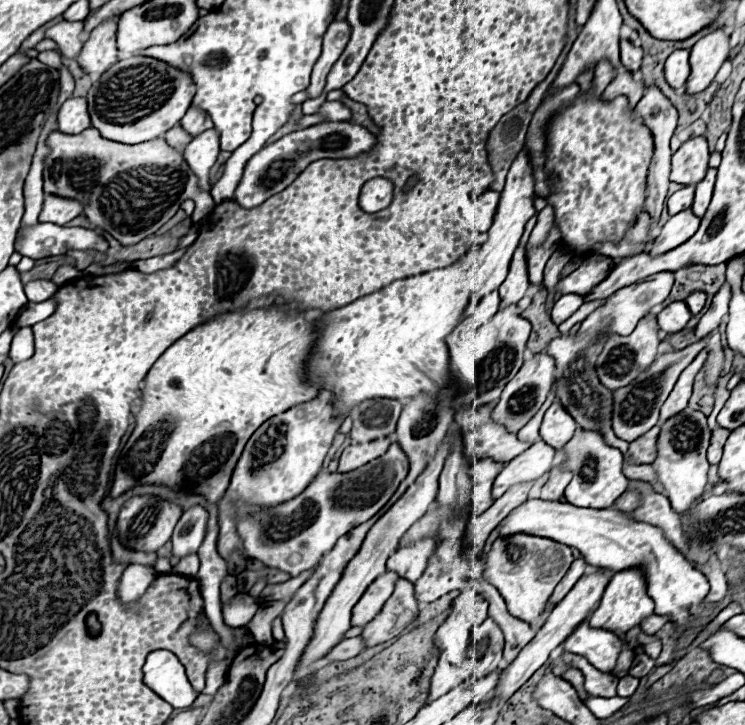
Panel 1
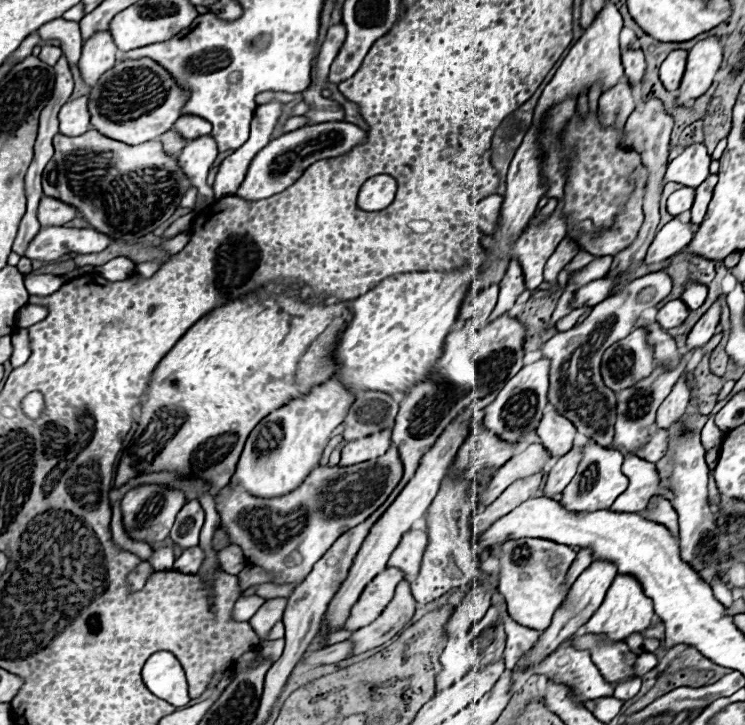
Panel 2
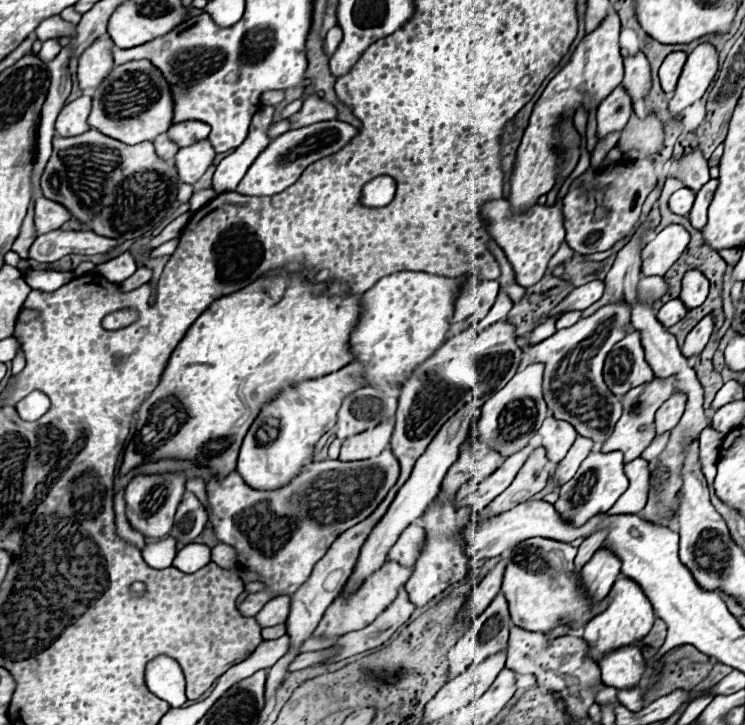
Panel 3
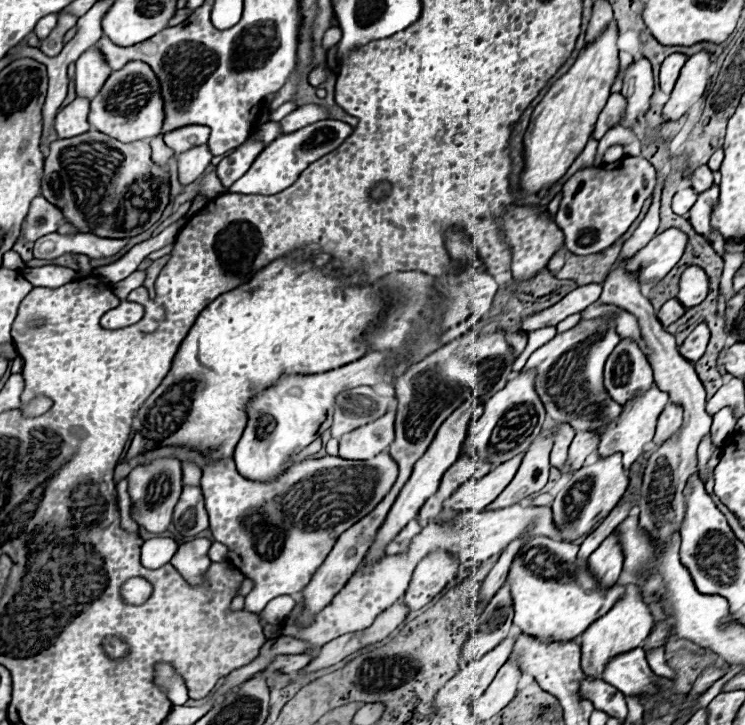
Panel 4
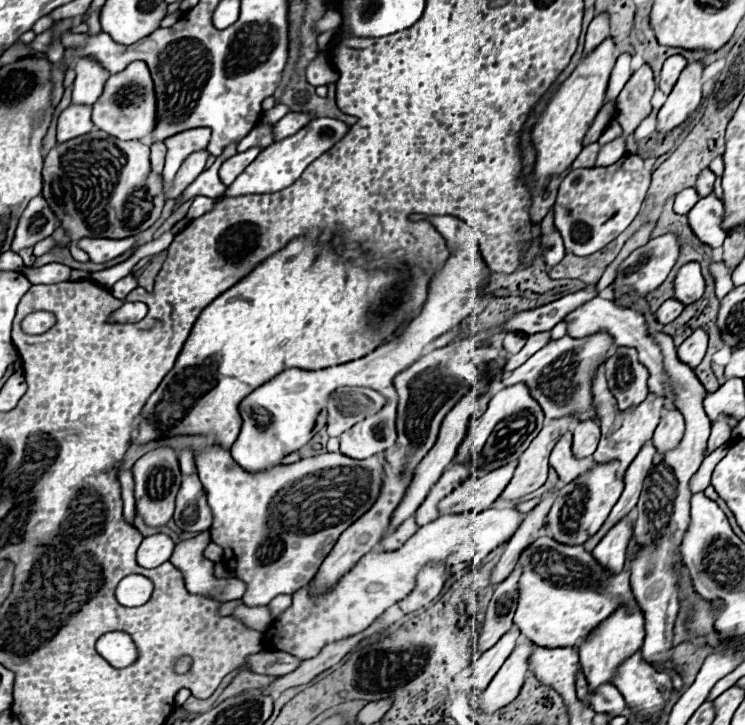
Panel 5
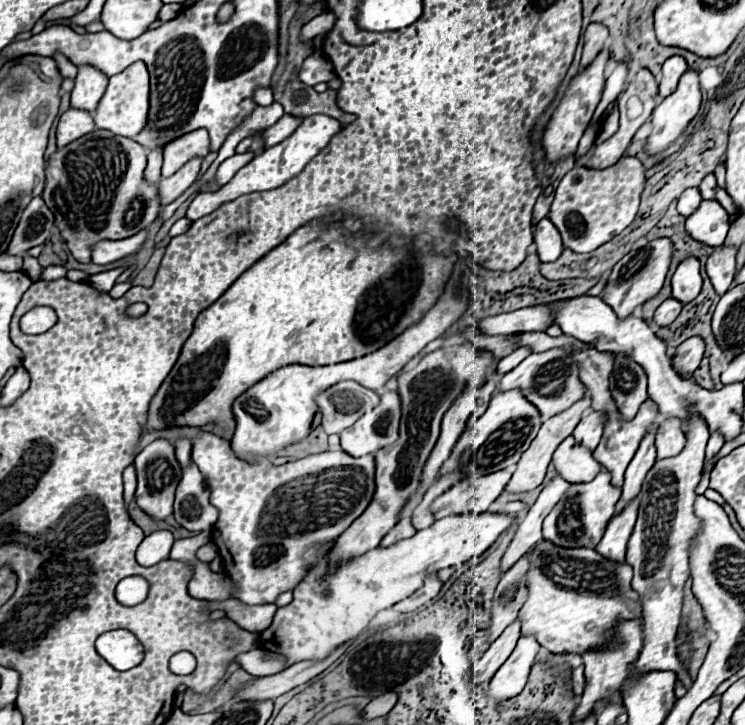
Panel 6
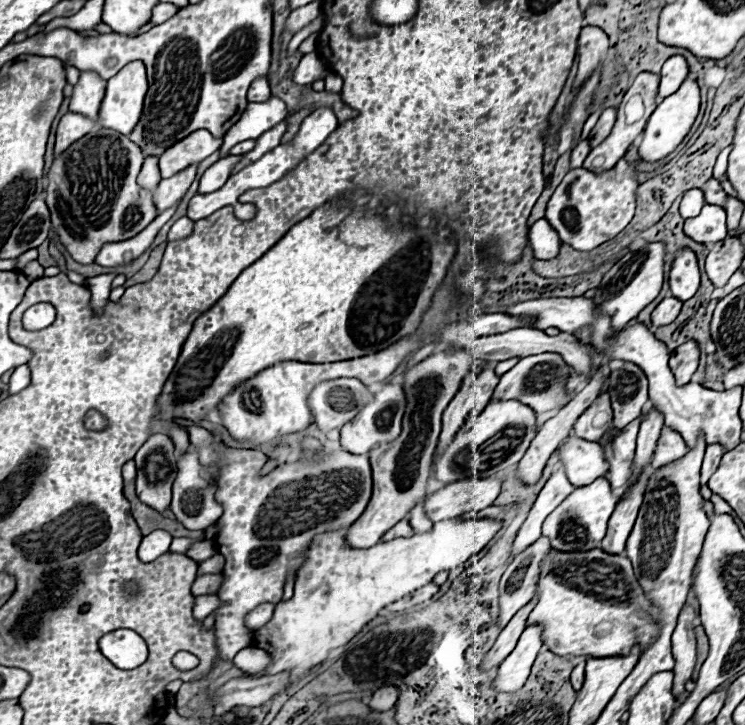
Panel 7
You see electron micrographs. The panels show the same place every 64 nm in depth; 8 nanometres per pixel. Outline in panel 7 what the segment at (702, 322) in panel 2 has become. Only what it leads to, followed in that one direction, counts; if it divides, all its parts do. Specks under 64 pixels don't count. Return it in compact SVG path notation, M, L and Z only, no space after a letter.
M688 340L680 348L676 348L676 352L670 356L670 368L672 368L674 376L676 376L676 382L678 384L690 382L692 374L698 368L698 362L700 362L698 342Z

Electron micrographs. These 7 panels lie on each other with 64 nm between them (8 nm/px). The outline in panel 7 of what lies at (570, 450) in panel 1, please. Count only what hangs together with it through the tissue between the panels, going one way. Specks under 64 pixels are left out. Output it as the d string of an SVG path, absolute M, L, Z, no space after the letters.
M600 476L588 486L574 488L574 492L544 520L542 534L548 536L552 548L560 552L586 552L586 550L598 548L598 542L606 534L606 524L616 504L618 504L618 498L612 496L608 478Z

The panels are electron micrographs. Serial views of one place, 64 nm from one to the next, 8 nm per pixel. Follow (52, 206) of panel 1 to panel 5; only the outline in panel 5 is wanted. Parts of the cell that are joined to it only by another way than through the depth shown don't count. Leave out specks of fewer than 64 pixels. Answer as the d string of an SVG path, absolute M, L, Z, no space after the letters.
M42 196L32 198L20 218L16 238L12 242L12 250L20 252L22 248L34 246L36 242L48 238L58 226L60 226L60 220L48 208L48 202Z

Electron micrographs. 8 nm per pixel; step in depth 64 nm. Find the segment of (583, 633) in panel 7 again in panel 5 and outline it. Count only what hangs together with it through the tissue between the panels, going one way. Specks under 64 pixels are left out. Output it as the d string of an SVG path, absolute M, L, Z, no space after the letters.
M542 536L520 554L516 568L522 568L522 576L518 580L514 624L520 628L522 636L534 640L538 646L578 648L580 642L616 608L636 608L628 582L630 572L610 576L582 546L568 546Z

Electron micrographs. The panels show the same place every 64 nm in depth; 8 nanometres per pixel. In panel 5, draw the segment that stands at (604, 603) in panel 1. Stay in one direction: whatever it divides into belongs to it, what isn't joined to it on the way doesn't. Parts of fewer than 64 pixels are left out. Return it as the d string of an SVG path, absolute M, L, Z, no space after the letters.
M618 608L616 612L612 612L612 616L608 620L598 624L592 630L590 636L584 638L578 652L580 652L582 672L584 672L584 676L588 678L588 684L590 684L590 692L596 690L600 684L610 682L620 660L626 660L628 656L632 656L636 650L642 648L642 642L644 642L644 636L646 636L644 626L646 626L646 620L644 620L644 614L642 614L640 608L636 608L632 614L628 614L626 608Z

